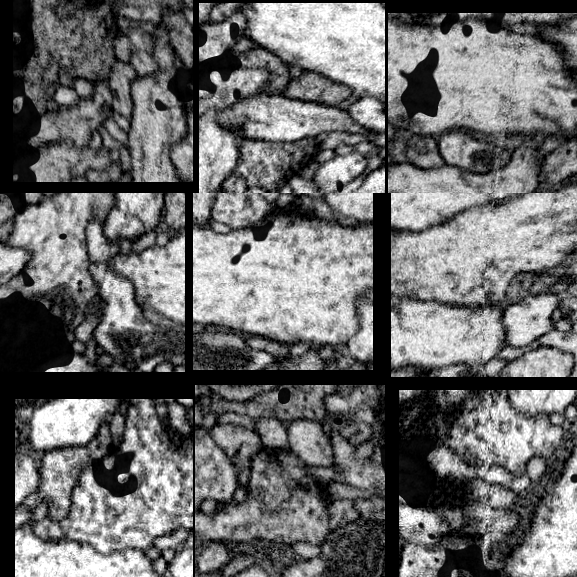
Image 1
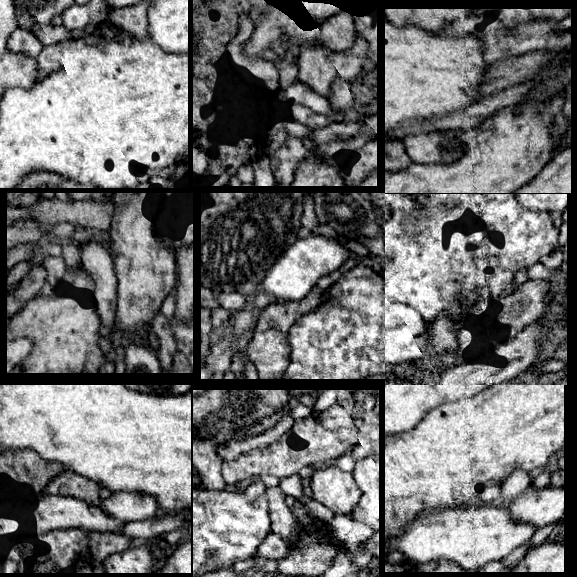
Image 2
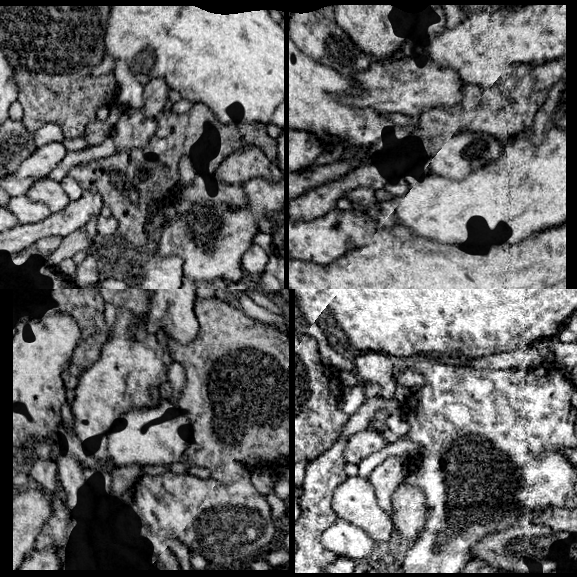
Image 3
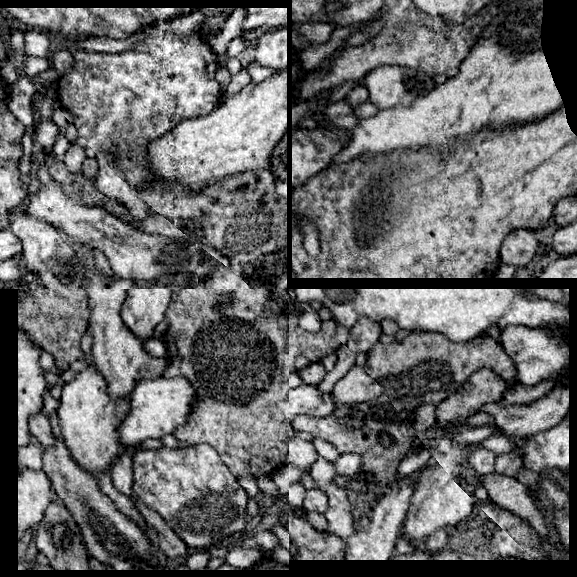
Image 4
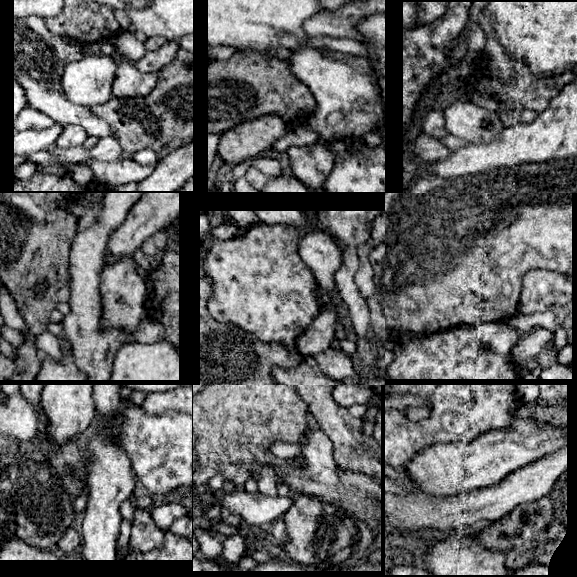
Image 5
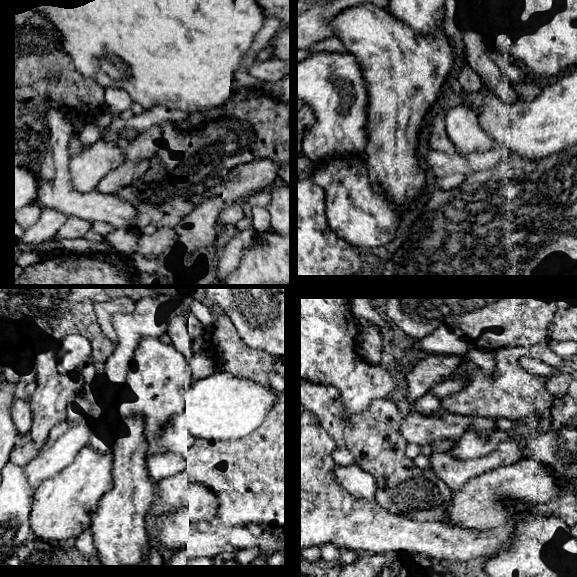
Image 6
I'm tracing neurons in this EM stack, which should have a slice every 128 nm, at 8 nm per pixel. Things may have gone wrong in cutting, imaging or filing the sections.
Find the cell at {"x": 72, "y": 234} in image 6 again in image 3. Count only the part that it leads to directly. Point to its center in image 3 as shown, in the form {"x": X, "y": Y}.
{"x": 45, "y": 192}

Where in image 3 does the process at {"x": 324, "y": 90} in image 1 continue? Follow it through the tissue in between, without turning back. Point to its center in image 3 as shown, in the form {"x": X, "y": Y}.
{"x": 244, "y": 165}

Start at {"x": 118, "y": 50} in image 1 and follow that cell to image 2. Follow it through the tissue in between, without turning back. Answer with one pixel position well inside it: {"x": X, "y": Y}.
{"x": 295, "y": 130}

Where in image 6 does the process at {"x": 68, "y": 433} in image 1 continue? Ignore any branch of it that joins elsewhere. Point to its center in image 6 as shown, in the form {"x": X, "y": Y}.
{"x": 223, "y": 407}

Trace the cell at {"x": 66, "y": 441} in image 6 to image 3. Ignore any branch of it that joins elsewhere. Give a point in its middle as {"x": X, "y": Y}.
{"x": 31, "y": 509}

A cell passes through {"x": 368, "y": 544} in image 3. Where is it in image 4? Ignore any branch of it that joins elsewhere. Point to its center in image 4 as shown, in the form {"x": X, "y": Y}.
{"x": 2, "y": 245}

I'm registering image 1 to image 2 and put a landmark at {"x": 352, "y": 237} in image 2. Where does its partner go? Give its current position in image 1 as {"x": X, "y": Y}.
{"x": 119, "y": 352}

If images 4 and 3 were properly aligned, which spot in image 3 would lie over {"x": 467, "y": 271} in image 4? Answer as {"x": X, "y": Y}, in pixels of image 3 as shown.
{"x": 538, "y": 326}

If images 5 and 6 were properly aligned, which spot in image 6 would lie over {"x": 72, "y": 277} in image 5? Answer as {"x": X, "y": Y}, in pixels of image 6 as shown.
{"x": 105, "y": 340}

